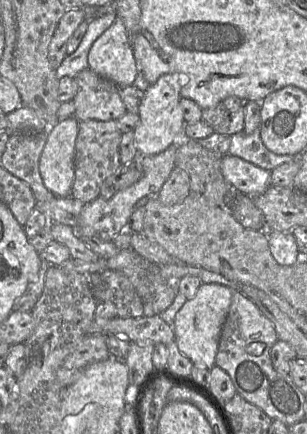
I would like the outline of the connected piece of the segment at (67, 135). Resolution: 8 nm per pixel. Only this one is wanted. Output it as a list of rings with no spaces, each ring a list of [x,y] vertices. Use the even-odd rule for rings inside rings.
[[[71,117],[50,128],[40,156],[39,170],[44,185],[57,197],[71,196],[78,123],[79,120]]]

